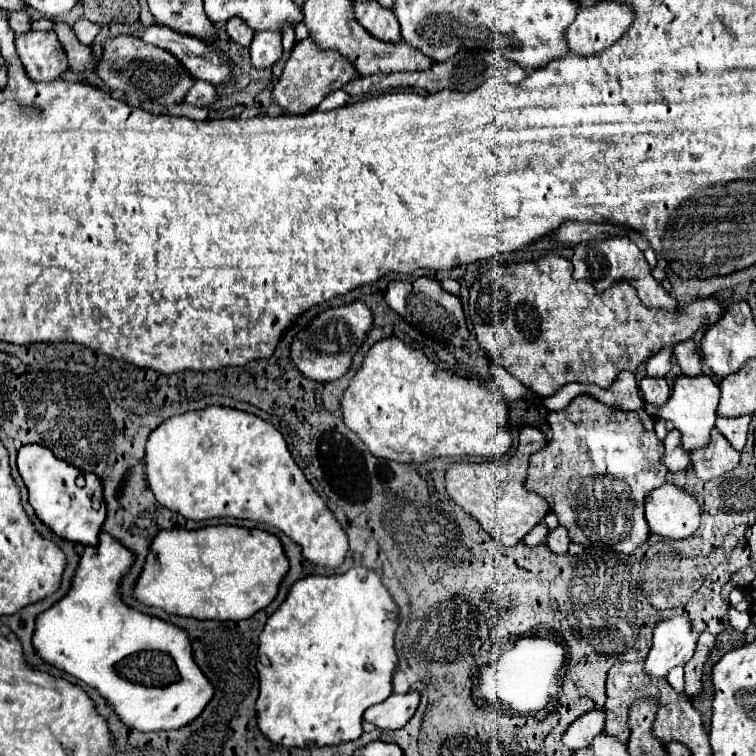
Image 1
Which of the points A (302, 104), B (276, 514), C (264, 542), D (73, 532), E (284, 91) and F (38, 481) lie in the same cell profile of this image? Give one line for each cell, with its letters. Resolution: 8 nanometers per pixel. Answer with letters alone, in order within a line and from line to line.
A E
B
C
D F

